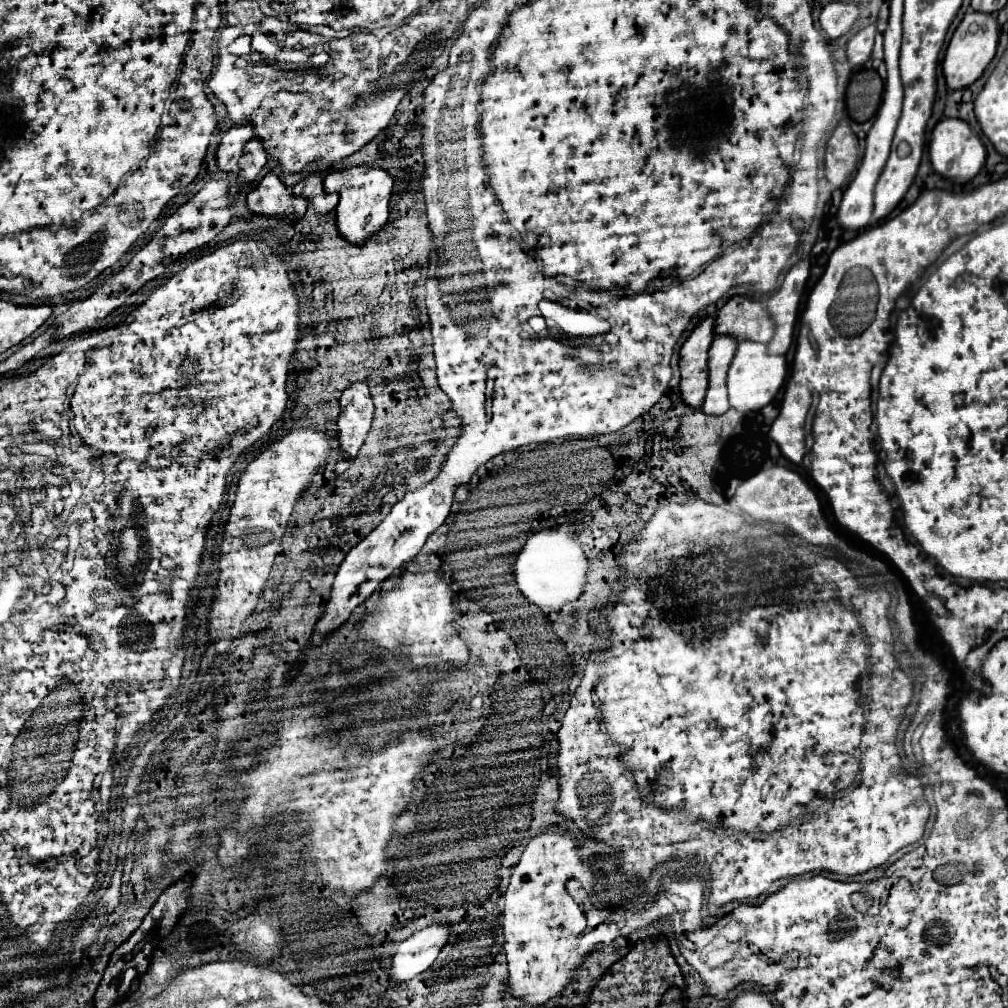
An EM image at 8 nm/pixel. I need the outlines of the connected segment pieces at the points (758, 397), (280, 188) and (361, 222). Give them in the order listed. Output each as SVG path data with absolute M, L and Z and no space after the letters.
M741 341L727 375L731 407L735 407L741 413L763 409L767 403L773 401L785 377L787 377L787 361L783 355L769 355L767 345L755 341Z
M269 171L261 183L247 195L247 205L251 213L259 215L289 215L303 217L309 201L305 197L295 197L293 191L273 173Z
M357 165L357 167L347 167L347 169L331 169L325 177L325 191L339 191L341 199L337 203L337 225L339 233L347 237L351 243L363 243L367 237L377 233L387 217L389 217L389 199L391 199L391 189L393 189L393 177L381 169L381 167L369 167L369 165Z

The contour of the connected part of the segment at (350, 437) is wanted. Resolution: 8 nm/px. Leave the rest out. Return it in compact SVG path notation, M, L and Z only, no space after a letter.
M355 381L351 387L347 387L339 399L341 403L341 415L337 419L339 425L339 443L341 443L341 457L337 461L335 471L343 473L349 469L351 463L345 463L345 459L355 459L373 421L373 397L369 393L367 381Z

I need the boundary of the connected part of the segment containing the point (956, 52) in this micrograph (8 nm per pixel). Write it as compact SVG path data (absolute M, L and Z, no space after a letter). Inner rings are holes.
M969 9L965 13L963 21L959 23L959 27L955 29L955 33L953 33L951 41L949 41L949 47L947 47L945 59L943 59L943 73L945 73L949 89L967 87L967 85L975 83L983 75L985 67L995 57L997 39L999 39L999 23L997 23L993 13L981 13L981 11L973 11L973 9ZM971 25L977 25L975 33L969 31Z

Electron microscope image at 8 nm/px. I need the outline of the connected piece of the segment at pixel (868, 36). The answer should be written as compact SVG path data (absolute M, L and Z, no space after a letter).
M867 25L859 33L855 33L847 43L847 59L851 65L863 65L873 51L873 39L875 39L877 27Z

